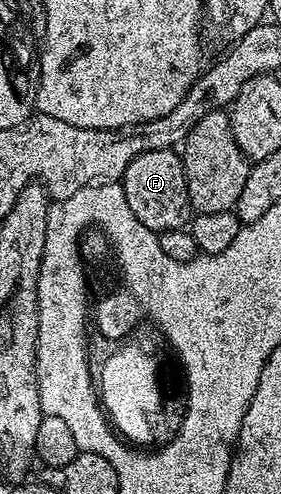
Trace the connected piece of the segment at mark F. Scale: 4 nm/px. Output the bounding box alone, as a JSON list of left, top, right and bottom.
[120,149,192,234]

